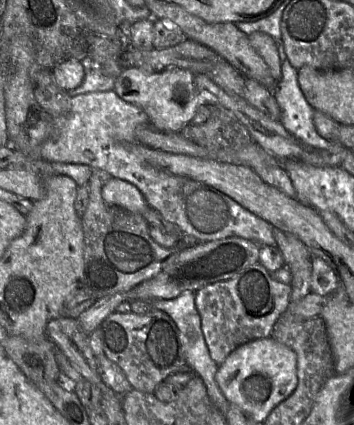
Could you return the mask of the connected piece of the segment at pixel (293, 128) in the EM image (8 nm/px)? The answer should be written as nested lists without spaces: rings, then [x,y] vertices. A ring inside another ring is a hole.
[[[287,57],[281,63],[281,77],[272,91],[281,110],[279,122],[303,144],[318,149],[328,148],[333,140],[324,138],[317,131],[313,122],[315,110],[299,86],[297,70]]]

